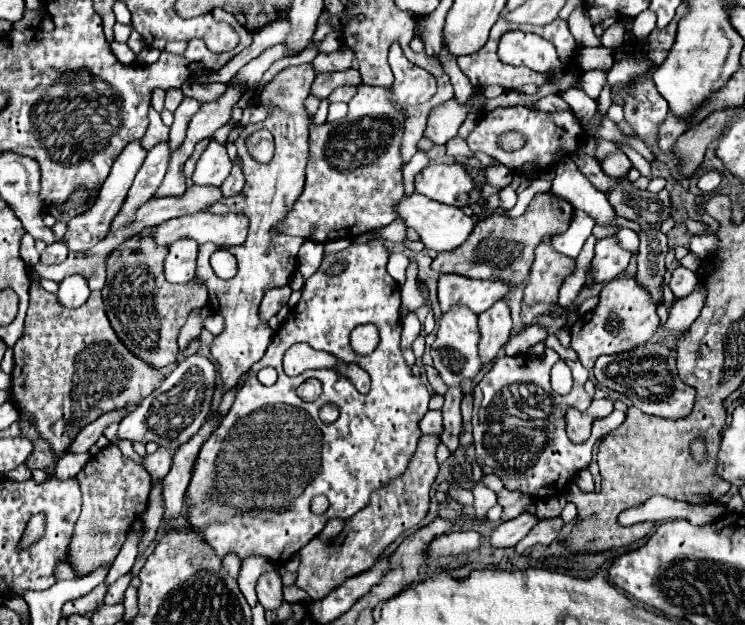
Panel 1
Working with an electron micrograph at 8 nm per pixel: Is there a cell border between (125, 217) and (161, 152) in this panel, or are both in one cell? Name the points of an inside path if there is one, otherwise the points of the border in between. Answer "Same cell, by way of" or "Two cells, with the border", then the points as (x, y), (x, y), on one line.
Same cell, by way of (143, 173)

